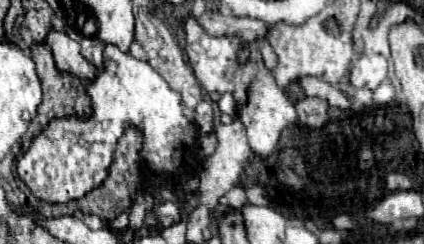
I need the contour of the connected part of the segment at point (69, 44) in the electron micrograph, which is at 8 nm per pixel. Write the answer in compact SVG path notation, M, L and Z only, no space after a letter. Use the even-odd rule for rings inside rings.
M50 31L46 37L46 45L52 49L56 67L64 73L76 75L78 79L84 79L86 83L92 83L96 77L96 69L82 57L80 45L70 39L62 31Z

